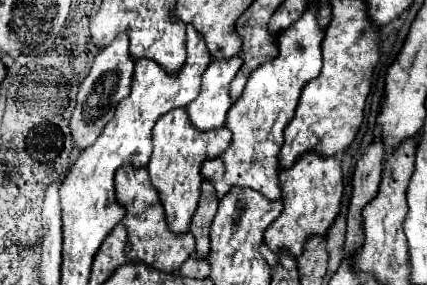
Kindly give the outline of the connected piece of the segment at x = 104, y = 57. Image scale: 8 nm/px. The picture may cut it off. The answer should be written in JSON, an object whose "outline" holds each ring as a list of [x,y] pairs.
{"outline":[[[125,33],[117,35],[115,41],[101,49],[99,55],[95,57],[95,63],[89,71],[89,75],[85,77],[85,81],[79,85],[79,93],[77,93],[77,105],[73,109],[71,115],[71,139],[73,139],[73,147],[77,151],[83,151],[85,147],[91,147],[95,143],[95,139],[101,135],[101,131],[105,129],[105,125],[113,119],[117,103],[125,97],[129,97],[131,91],[131,77],[133,77],[133,61],[129,57],[129,37]]]}

